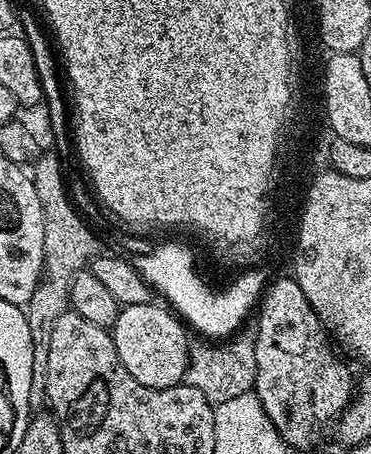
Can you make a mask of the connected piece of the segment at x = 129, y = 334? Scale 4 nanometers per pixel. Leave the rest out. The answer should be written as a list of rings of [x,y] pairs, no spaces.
[[[152,301],[145,305],[123,307],[113,328],[113,338],[119,359],[125,365],[125,369],[129,369],[129,373],[133,373],[133,377],[141,385],[151,387],[154,391],[166,391],[178,388],[184,382],[188,364],[187,333],[189,334],[189,331],[166,306],[158,307],[157,303]]]

